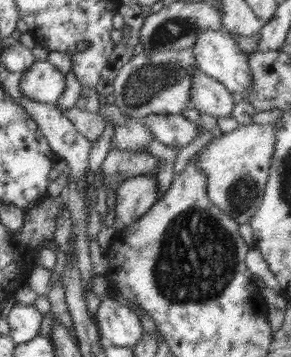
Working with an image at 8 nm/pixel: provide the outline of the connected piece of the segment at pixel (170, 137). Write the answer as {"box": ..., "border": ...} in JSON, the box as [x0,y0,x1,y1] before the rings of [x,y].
{"box":[148,115,198,148],"border":[[[156,115],[148,118],[148,128],[156,140],[169,147],[181,148],[197,134],[198,123],[193,124],[182,115]]]}

